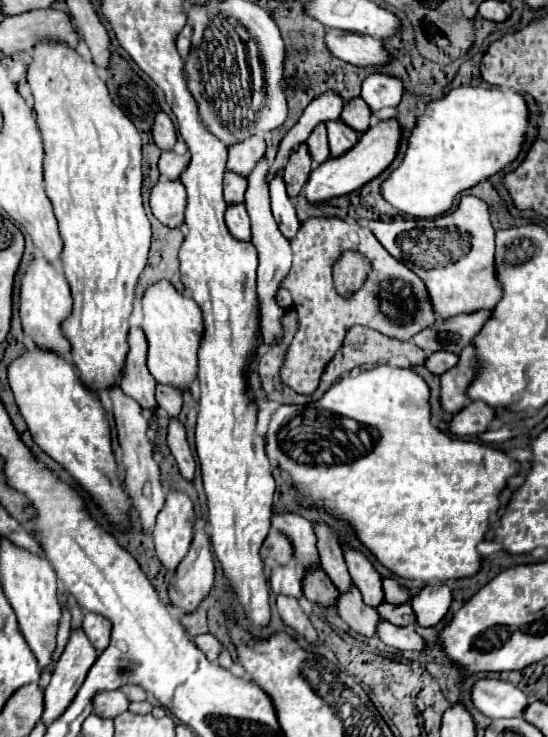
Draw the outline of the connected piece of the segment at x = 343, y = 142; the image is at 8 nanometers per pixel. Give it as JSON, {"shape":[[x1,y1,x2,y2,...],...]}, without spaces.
{"shape":[[341,119,327,121,327,135,329,135,329,147,331,155,343,155,347,149,351,149,357,143,357,133,347,127]]}

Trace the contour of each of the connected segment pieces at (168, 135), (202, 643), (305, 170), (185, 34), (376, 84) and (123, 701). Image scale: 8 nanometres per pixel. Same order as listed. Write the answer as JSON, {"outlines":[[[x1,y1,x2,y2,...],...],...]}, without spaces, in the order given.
{"outlines":[[[159,111,159,113,153,117,151,135,153,135,155,145,157,145,161,151,173,149,175,139,177,139,177,135,175,135,175,125,173,125,173,121,171,121,163,111]],[[199,635,197,639,195,639,195,643,197,643,197,647,207,655,207,659,209,661,217,661,217,657,219,657,219,653,223,651,223,645,213,637,213,635]],[[301,143,289,157,285,169,283,169,283,179,287,185,287,193,289,197,295,197,301,193,303,183,307,181,311,171,311,155,305,143]],[[189,23,177,35,177,49,179,49,179,55,181,57,187,57,189,55,189,49,191,49,191,25]],[[371,73,361,87,361,95,371,111,379,111,383,107,397,107,403,93,403,81,395,75]],[[103,691,93,695,93,713,103,719,115,719,129,709,129,701,123,691]]]}

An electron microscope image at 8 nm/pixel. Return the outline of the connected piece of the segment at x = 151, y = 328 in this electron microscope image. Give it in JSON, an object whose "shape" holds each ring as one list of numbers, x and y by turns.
{"shape":[[167,279,153,283,143,295,143,323,141,329,147,337,147,367,151,375,165,385,185,389,197,377,197,349,203,333,203,317,197,303,183,297]]}

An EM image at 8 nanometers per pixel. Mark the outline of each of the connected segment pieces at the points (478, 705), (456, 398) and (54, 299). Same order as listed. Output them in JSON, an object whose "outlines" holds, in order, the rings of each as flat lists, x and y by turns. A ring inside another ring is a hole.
{"outlines":[[[493,677,477,679,469,695,475,709,491,719,517,717,529,703,527,695,521,689]],[[465,347,459,353,459,363,441,375,439,403,445,413,457,413,467,405,465,389,473,381,473,347]],[[33,257,21,275,19,281,19,317,23,323,25,335,43,347,51,347,51,351,63,355,69,353,69,341,61,333,61,321,71,313,71,293,63,273,53,265,47,263,43,257]]]}

